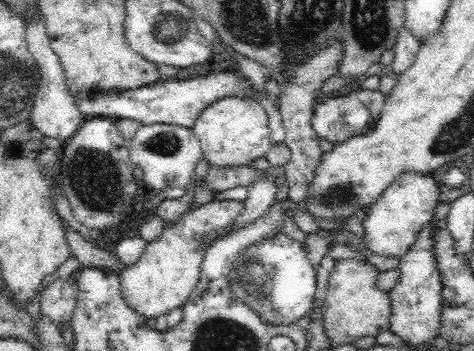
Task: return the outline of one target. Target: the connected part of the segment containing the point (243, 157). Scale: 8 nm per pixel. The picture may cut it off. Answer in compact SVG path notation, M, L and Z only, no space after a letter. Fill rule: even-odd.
M234 96L220 99L213 106L202 110L190 129L200 141L201 157L211 168L218 170L250 167L254 160L264 157L274 143L268 129L267 115L254 99L240 99Z

